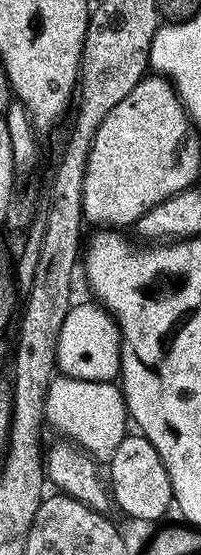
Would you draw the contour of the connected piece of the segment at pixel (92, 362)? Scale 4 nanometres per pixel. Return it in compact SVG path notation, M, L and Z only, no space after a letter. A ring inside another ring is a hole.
M76 302L66 313L58 335L55 362L62 376L93 382L114 382L120 376L120 329L98 302Z

